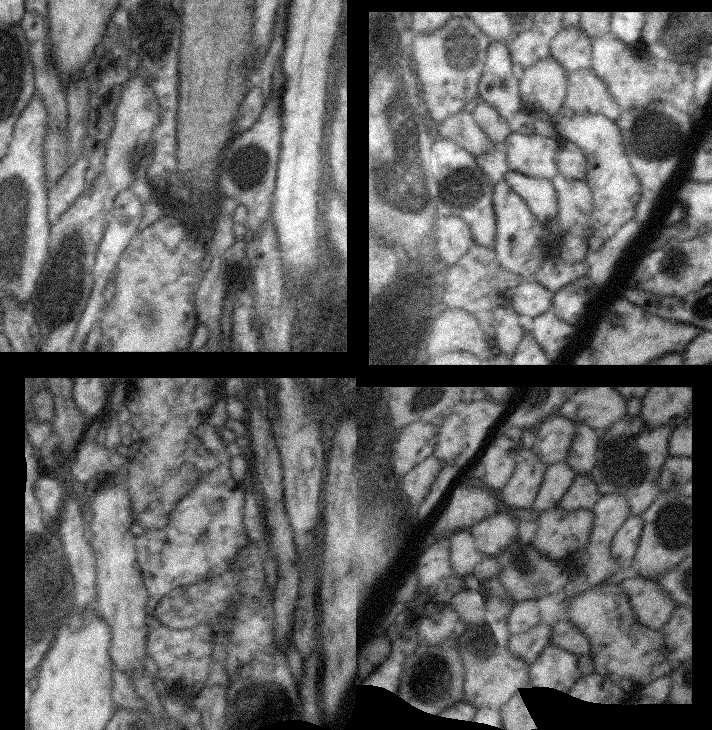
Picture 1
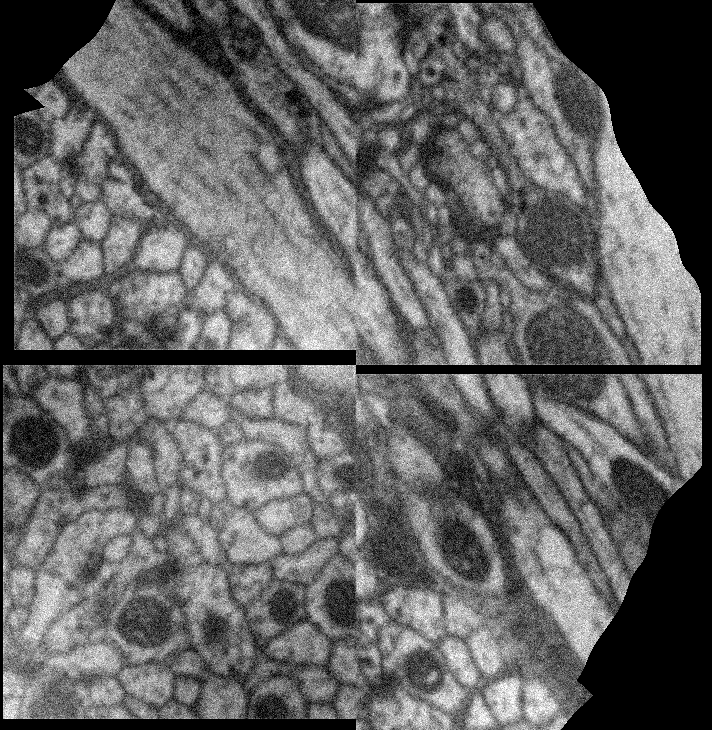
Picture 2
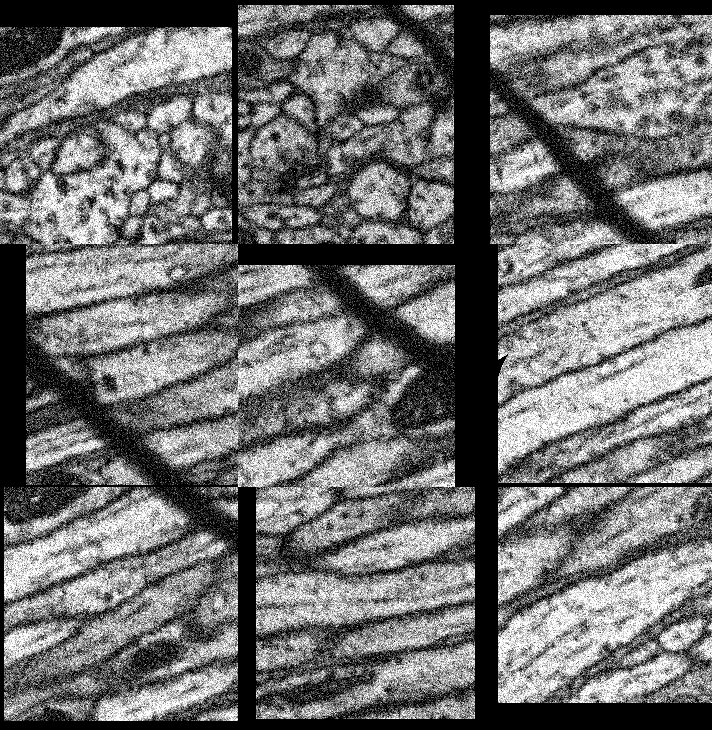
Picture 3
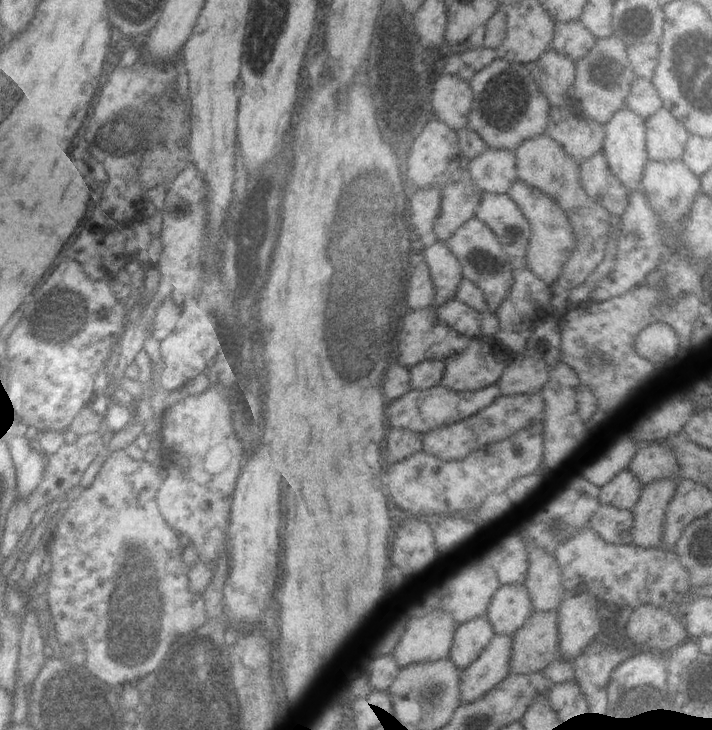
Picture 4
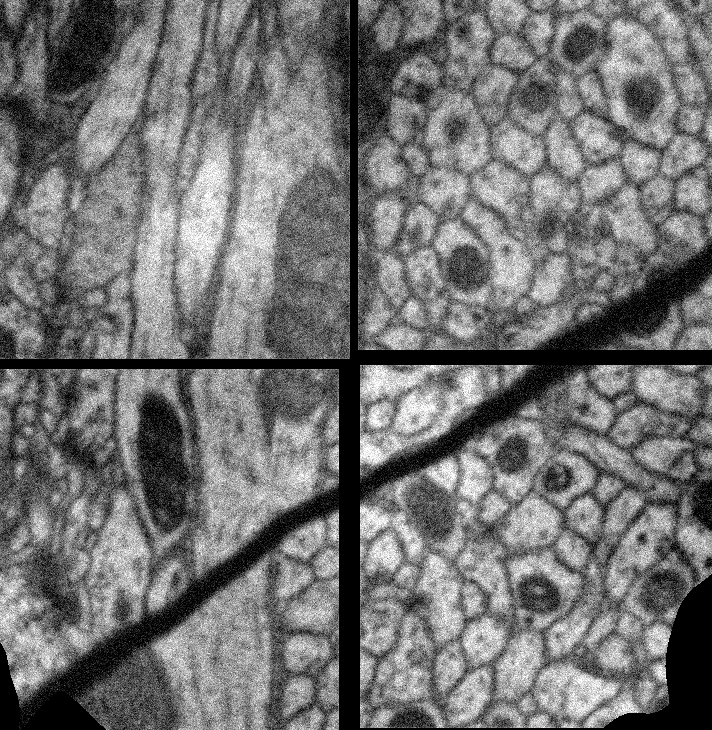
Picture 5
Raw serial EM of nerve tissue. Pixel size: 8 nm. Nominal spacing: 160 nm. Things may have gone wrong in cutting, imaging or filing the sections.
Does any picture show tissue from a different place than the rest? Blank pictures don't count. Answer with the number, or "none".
3

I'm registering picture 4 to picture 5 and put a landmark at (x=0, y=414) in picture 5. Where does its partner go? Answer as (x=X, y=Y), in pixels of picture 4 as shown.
(x=91, y=361)

